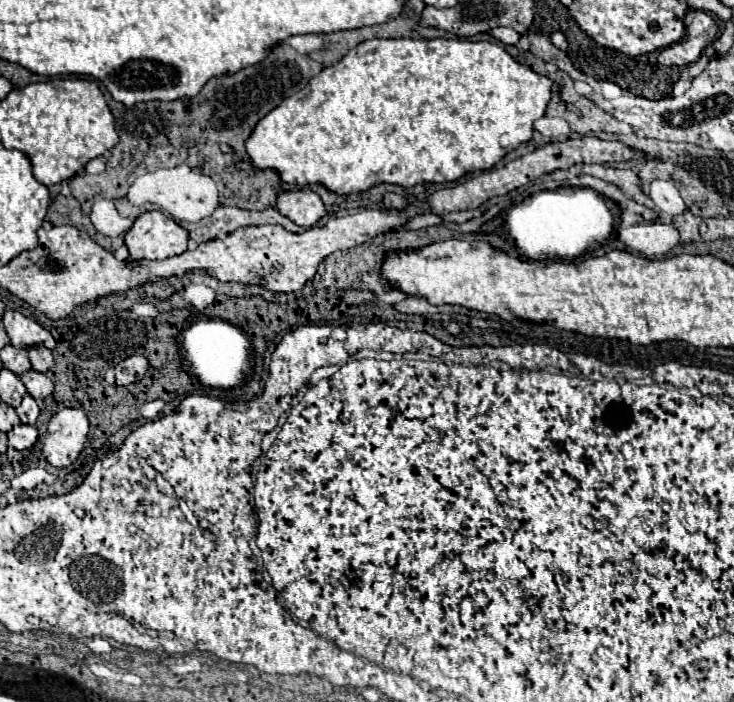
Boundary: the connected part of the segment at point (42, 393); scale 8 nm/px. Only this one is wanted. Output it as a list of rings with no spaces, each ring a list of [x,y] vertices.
[[[28,370],[20,378],[22,378],[28,394],[34,400],[44,400],[46,396],[50,396],[54,392],[54,382],[46,374],[40,374],[36,370]]]

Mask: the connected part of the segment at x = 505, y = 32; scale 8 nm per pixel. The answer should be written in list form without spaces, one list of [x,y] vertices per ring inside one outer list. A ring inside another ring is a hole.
[[[494,28],[492,36],[496,40],[500,40],[502,44],[516,44],[520,40],[520,34],[516,30],[512,30],[512,28]]]

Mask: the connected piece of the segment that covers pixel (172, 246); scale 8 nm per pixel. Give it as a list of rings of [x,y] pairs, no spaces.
[[[154,210],[134,220],[124,242],[132,260],[164,260],[186,252],[188,232],[164,212]]]

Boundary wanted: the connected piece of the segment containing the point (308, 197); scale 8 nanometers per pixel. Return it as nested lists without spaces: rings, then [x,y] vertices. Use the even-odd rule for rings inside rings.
[[[310,190],[282,192],[276,208],[280,210],[280,214],[294,220],[294,224],[298,224],[302,228],[312,228],[326,214],[326,208],[324,208],[320,196]]]

